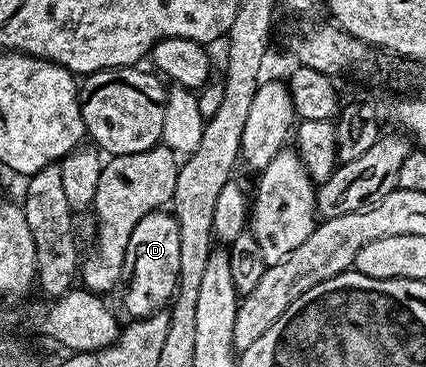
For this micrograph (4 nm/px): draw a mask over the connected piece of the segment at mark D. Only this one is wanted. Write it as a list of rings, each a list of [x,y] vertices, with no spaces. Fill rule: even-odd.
[[[166,210],[144,214],[144,218],[136,222],[136,230],[132,230],[132,238],[128,238],[128,250],[124,254],[121,278],[124,287],[121,292],[127,317],[145,318],[165,309],[174,299],[179,274],[180,230],[177,219]]]

